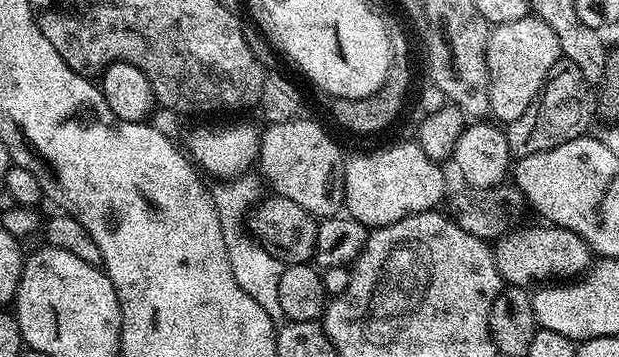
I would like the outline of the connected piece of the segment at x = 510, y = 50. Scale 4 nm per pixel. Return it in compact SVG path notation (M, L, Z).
M530 16L499 24L489 31L487 40L487 72L489 73L489 113L498 123L508 124L519 120L531 108L543 84L549 79L551 68L562 58L559 36L541 18Z

